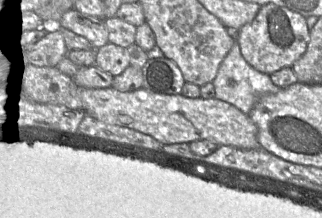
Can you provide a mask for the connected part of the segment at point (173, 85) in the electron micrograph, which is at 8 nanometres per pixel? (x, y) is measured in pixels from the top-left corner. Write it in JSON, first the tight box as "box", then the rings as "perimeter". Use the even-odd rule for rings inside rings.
{"box":[142,57,185,95],"perimeter":[[[167,57],[148,59],[142,71],[143,88],[164,95],[182,93],[185,79],[173,60]]]}

